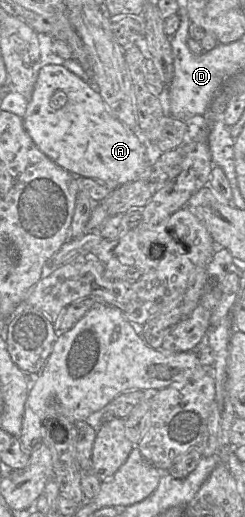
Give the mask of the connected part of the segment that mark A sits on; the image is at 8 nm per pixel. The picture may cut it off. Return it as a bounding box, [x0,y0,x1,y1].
[23,65,151,187]

